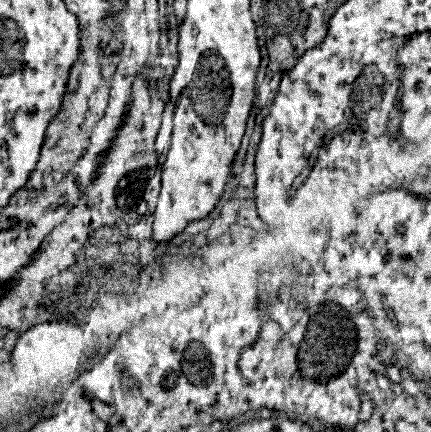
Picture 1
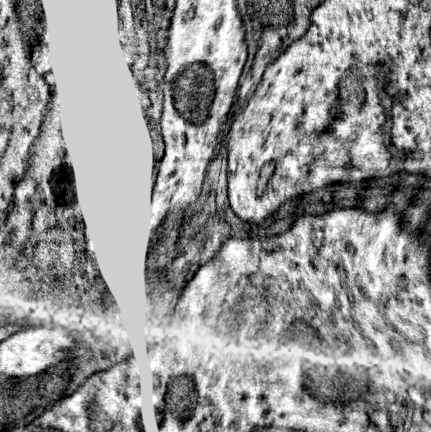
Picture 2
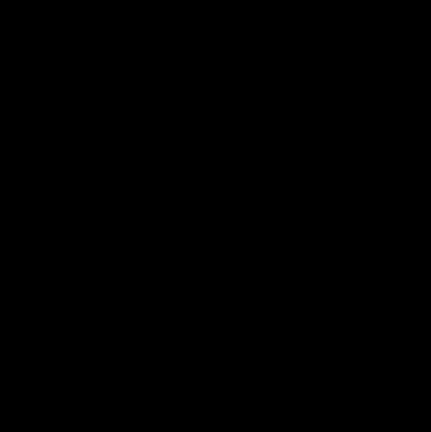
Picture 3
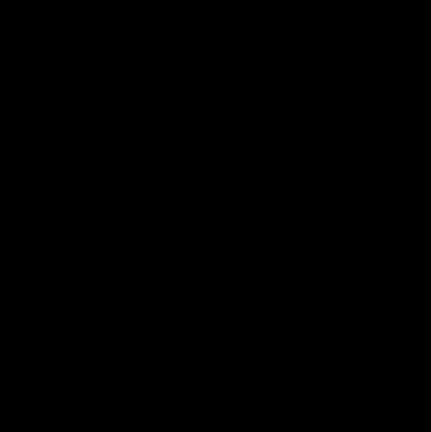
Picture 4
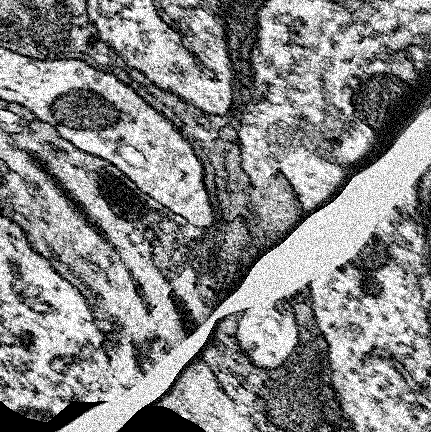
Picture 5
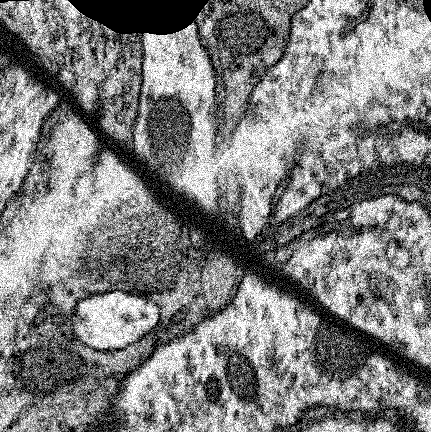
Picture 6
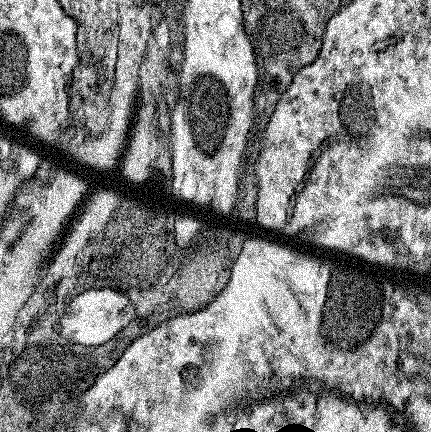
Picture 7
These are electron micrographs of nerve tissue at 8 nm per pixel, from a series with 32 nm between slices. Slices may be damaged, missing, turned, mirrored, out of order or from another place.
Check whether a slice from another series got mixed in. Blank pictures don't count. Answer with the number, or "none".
none

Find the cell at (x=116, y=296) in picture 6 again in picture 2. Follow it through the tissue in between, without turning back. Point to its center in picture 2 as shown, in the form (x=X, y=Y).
(x=27, y=354)

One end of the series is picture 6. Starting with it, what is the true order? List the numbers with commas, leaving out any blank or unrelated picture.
6, 7, 5, 1, 2

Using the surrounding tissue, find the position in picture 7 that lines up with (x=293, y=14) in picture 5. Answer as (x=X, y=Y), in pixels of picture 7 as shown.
(x=400, y=224)

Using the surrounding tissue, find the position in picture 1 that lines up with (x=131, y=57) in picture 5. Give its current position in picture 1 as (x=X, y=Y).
(x=273, y=124)

